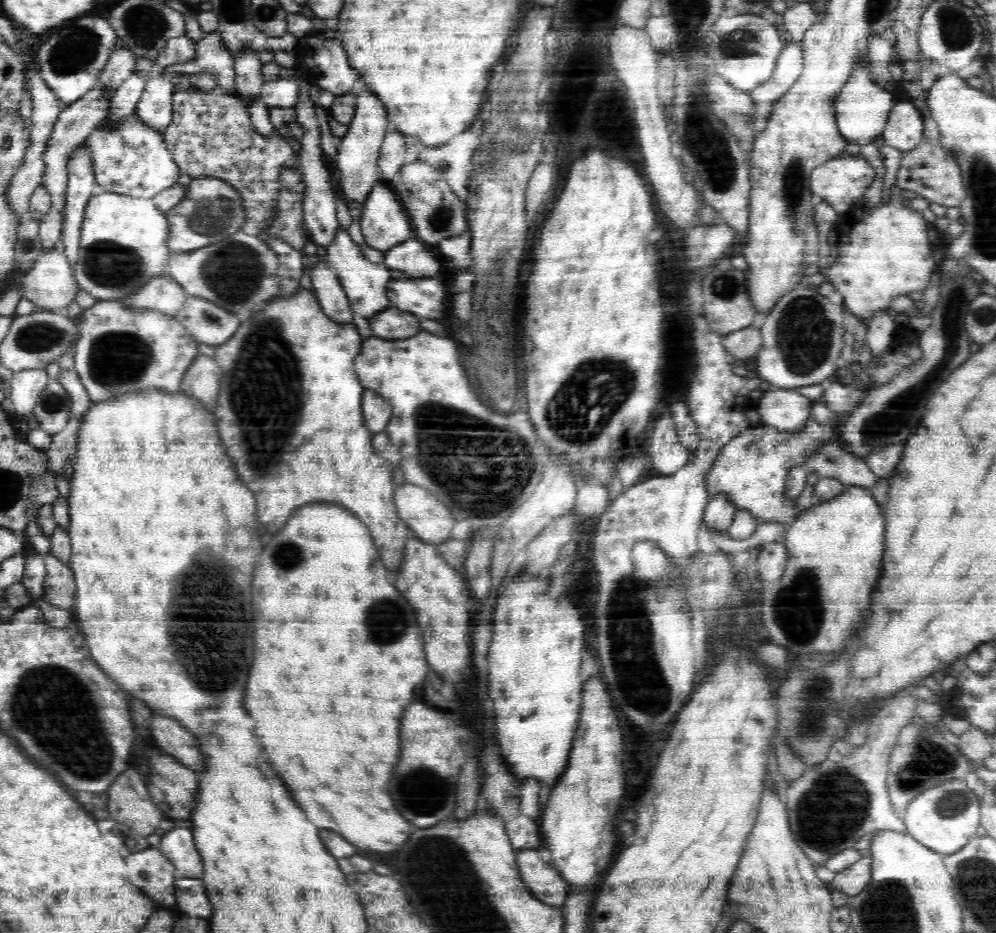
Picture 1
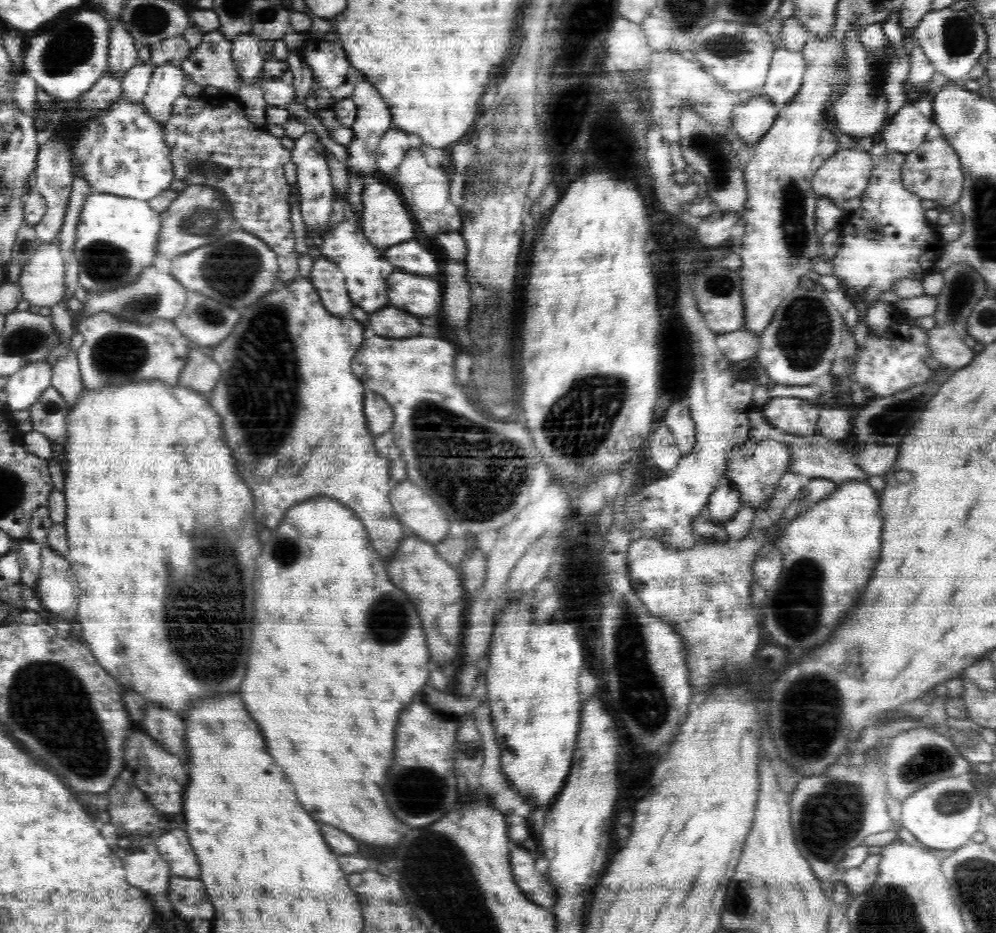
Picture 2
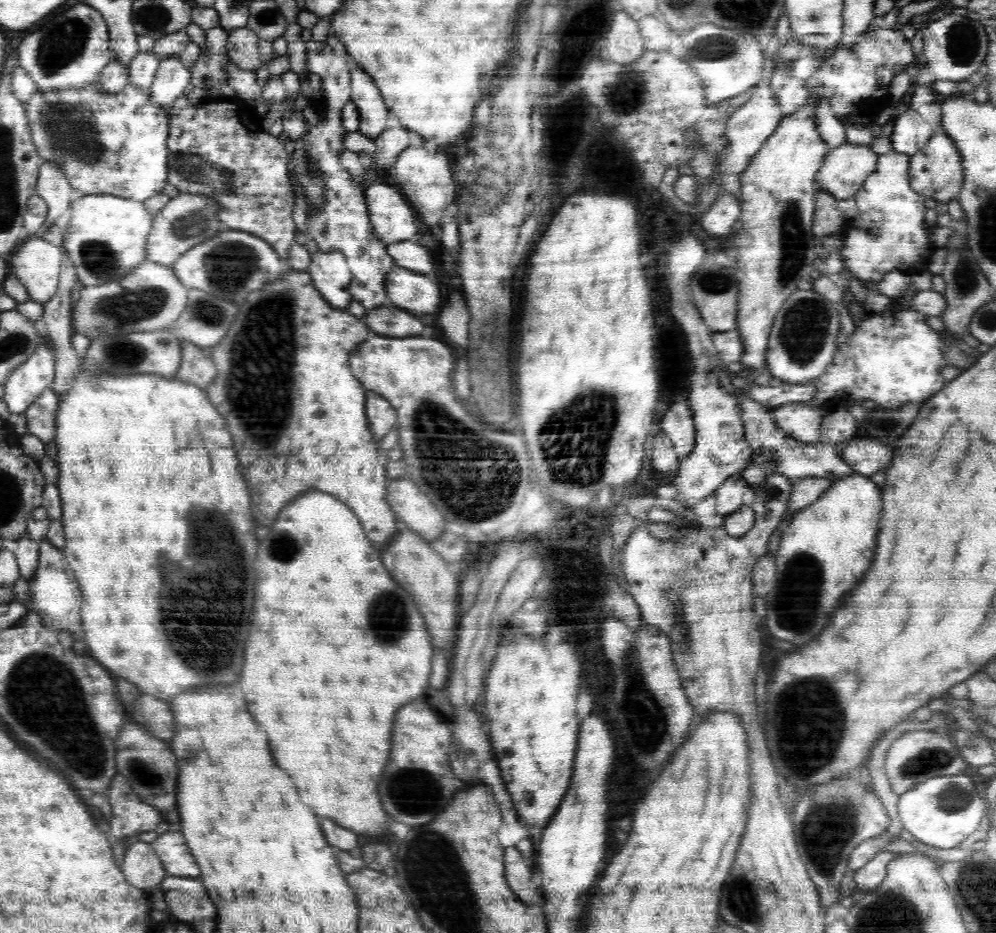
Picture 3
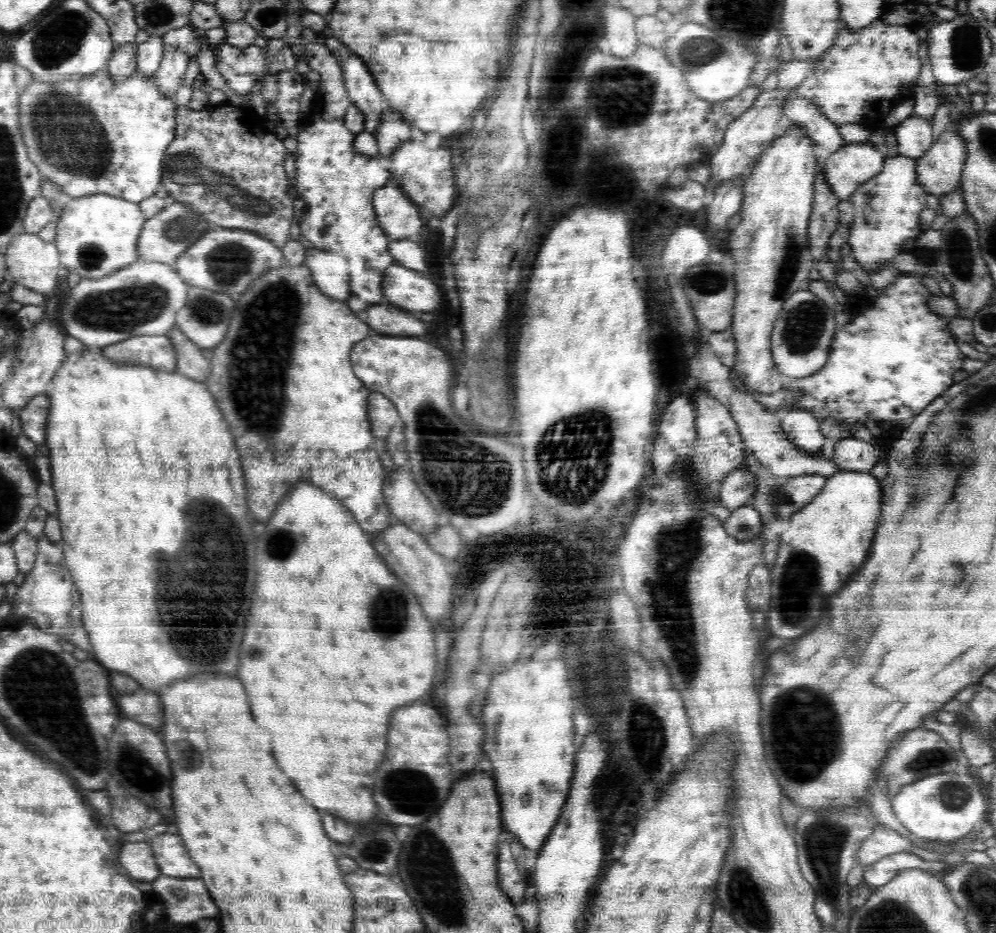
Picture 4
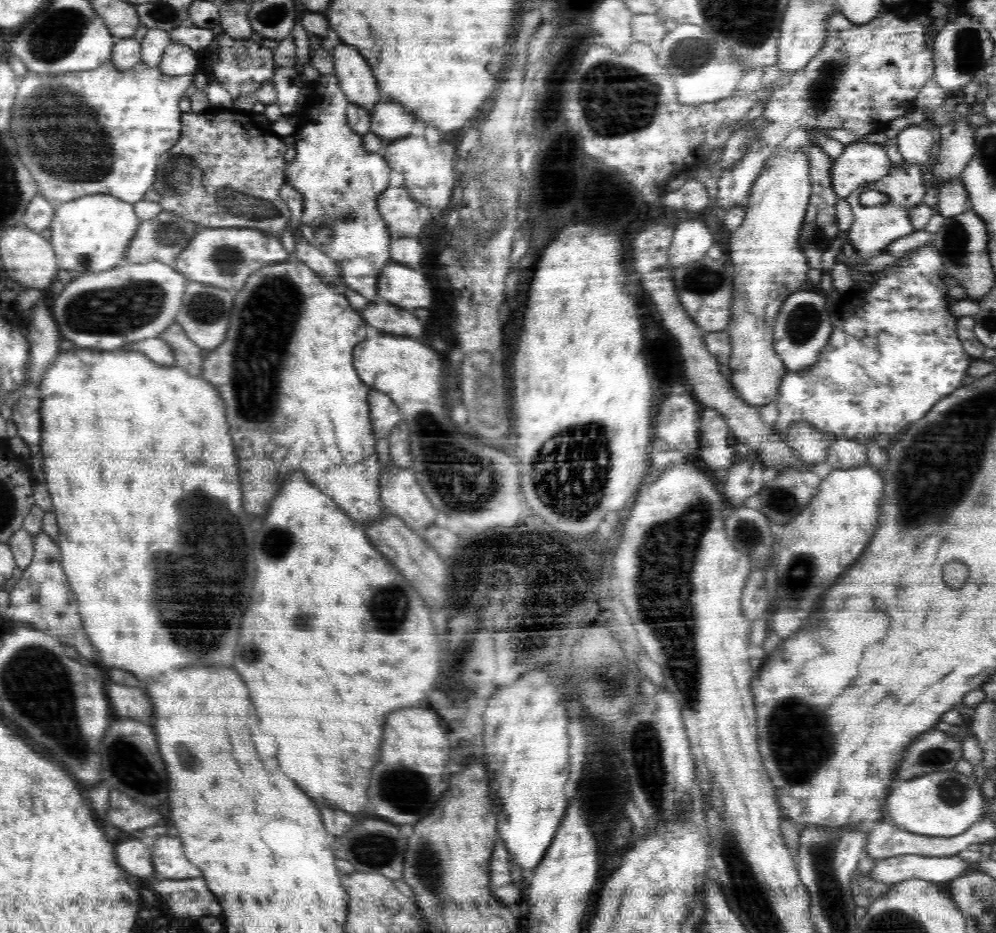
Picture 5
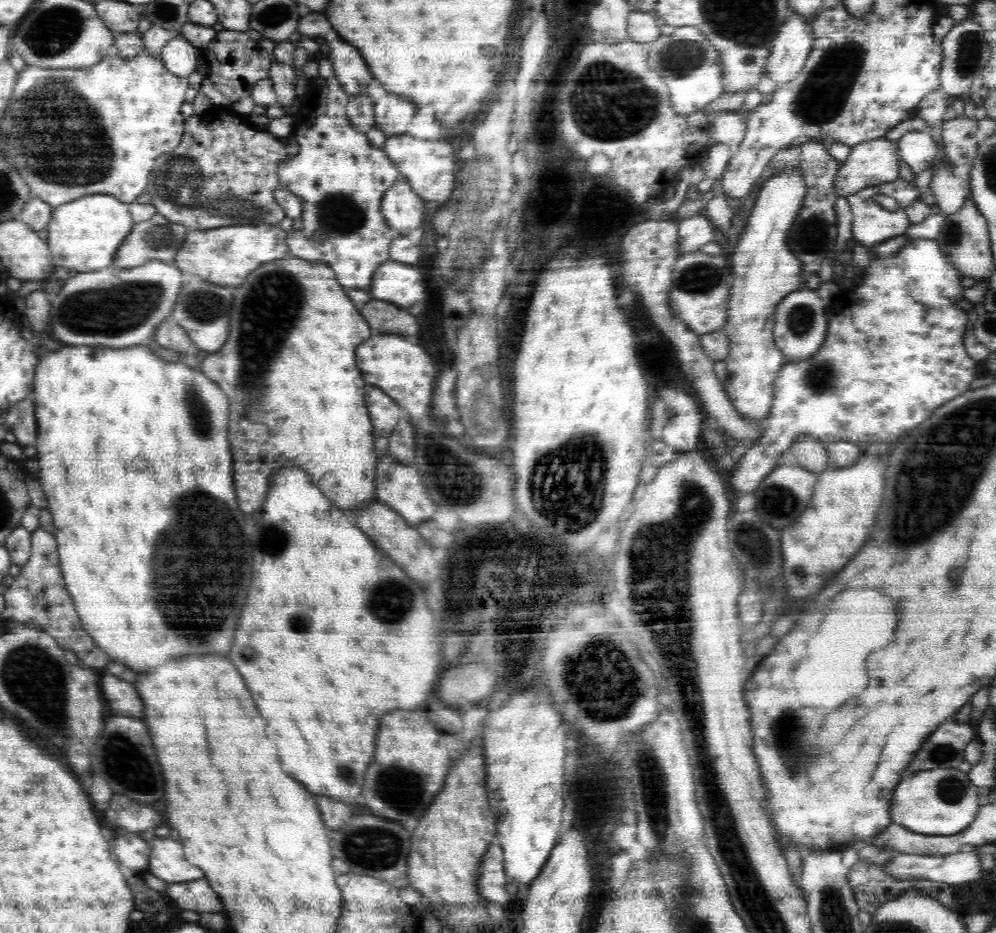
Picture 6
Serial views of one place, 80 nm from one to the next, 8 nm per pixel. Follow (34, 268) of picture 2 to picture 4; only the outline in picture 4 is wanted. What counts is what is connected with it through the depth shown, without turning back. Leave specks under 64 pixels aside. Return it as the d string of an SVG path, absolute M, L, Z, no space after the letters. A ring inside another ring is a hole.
M38 233L17 234L3 249L4 261L6 262L7 275L31 294L52 295L60 284L60 263L59 250L55 243L46 242L38 237Z

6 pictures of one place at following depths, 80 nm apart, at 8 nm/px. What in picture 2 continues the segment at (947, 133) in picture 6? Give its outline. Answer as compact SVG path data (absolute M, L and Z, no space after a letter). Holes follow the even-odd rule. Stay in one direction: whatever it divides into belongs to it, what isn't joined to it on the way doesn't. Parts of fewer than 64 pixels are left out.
M935 131L916 150L904 155L906 160L902 164L900 177L906 190L947 208L952 208L958 202L963 191L964 173L956 151L943 136Z

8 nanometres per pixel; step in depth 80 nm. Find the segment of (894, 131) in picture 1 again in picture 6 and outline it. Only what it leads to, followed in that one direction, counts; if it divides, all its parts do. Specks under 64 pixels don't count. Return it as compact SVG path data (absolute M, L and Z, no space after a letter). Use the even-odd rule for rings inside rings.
M913 130L897 141L899 155L915 174L930 166L938 154L938 144L927 130Z

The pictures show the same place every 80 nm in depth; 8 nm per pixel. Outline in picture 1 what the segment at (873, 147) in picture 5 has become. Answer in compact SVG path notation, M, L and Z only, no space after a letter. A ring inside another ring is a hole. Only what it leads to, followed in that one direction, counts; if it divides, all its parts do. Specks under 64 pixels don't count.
M846 152L831 158L817 166L811 174L811 191L813 203L817 205L826 201L837 213L847 213L854 202L861 200L867 188L874 182L874 168L862 155L851 155Z

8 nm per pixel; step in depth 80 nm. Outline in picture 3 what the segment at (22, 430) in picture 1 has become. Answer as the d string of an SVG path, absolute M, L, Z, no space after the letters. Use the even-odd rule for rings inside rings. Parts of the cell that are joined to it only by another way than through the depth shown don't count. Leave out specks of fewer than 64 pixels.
M48 343L40 345L8 377L3 400L10 414L24 413L30 404L47 389L51 389L56 370L56 357Z

